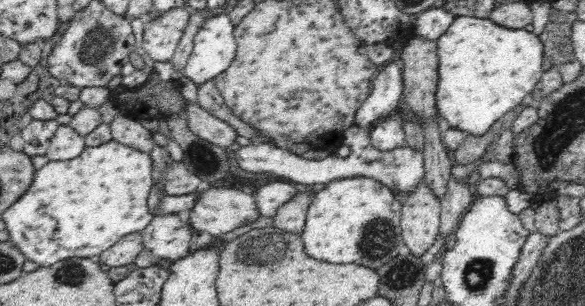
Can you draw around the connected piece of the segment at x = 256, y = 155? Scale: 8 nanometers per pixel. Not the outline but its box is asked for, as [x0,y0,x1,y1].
[236,125,425,198]

